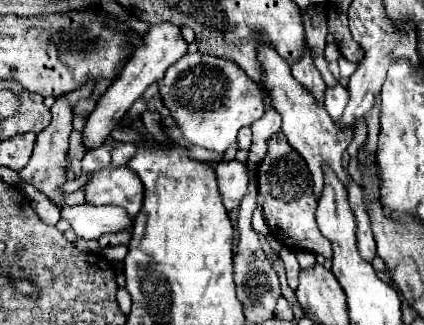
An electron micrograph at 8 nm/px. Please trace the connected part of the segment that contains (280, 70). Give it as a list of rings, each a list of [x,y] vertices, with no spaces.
[[[267,44],[259,46],[259,60],[263,62],[263,88],[267,88],[271,92],[271,104],[273,108],[281,114],[283,118],[283,134],[287,136],[287,142],[301,152],[301,156],[307,162],[307,168],[313,174],[313,192],[315,198],[321,198],[321,192],[325,188],[323,182],[323,164],[327,164],[337,178],[345,184],[345,188],[349,186],[349,176],[343,168],[343,152],[349,146],[353,132],[349,128],[339,128],[335,126],[335,122],[331,120],[331,116],[327,114],[325,108],[319,108],[319,104],[315,104],[315,100],[311,100],[311,96],[307,96],[307,92],[303,92],[303,86],[299,82],[295,82],[295,78],[291,76],[291,68],[287,68],[287,62]]]

